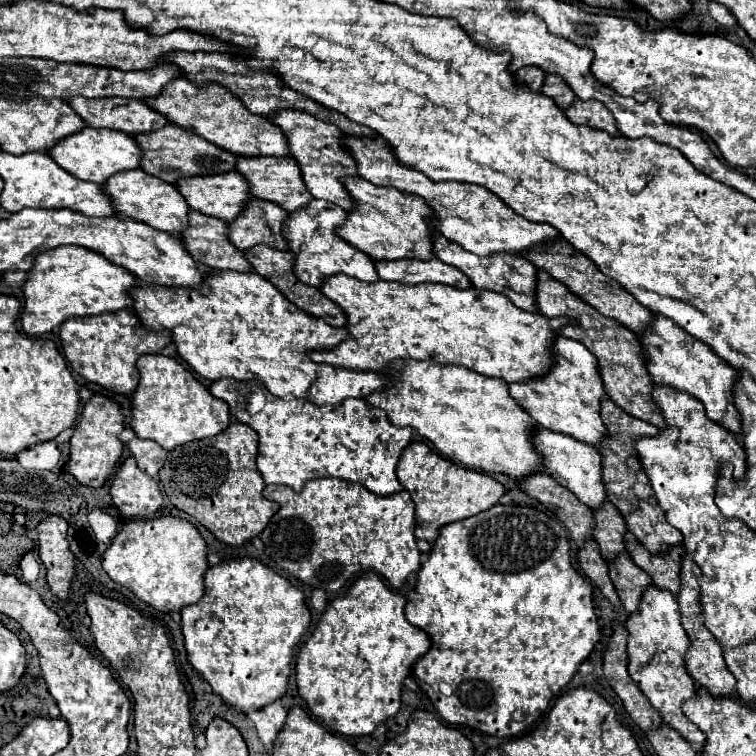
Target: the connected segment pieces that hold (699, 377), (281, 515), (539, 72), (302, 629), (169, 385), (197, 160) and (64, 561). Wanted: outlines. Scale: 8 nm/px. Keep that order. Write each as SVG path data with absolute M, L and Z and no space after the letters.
M661 315L655 317L653 325L643 335L639 335L639 339L643 341L643 345L647 347L647 353L651 357L649 371L651 371L651 379L655 383L689 393L691 397L695 397L697 401L701 401L705 405L707 417L711 421L715 421L717 425L735 433L739 439L743 437L739 409L733 401L733 391L737 387L739 377L737 377L735 369L731 369L731 365L719 361L719 357L715 357L715 353L711 353L711 349L703 341L691 337L689 333L679 329L673 321L669 321L667 317L661 317Z
M315 479L309 481L303 491L295 493L285 485L267 485L263 497L277 501L279 511L271 517L267 529L261 533L261 541L267 547L267 555L277 563L279 569L291 573L299 581L337 593L347 581L357 577L361 571L375 571L383 575L391 587L399 589L407 575L421 569L421 551L415 541L415 503L407 491L377 497L363 485L349 485L343 479Z
M535 65L523 67L523 69L517 71L517 77L519 77L521 81L525 81L533 91L539 91L539 89L543 87L545 75L547 75L547 73L543 73L543 69L539 69L539 67L535 67Z
M249 557L209 567L205 573L203 597L197 603L181 609L181 627L185 629L183 633L189 663L201 673L205 681L209 681L217 695L221 695L233 709L241 713L247 713L249 709L263 709L287 693L291 659L309 625L311 613L303 593L271 569L267 583L267 567L261 561Z
M143 355L137 361L141 373L139 387L133 395L133 421L131 427L137 437L157 441L165 451L171 451L183 443L219 435L231 423L229 405L213 397L209 389L195 379L195 375L183 367L177 359L165 355Z
M167 125L159 131L151 133L139 133L135 135L139 147L143 149L143 165L147 173L167 181L175 183L185 177L197 177L197 175L219 175L219 173L229 173L235 171L235 161L239 155L231 151L223 151L217 145L211 145L207 139L179 127L179 125Z
M47 515L39 525L39 559L47 569L47 583L59 599L67 597L73 577L73 553L67 545L67 521L59 515Z

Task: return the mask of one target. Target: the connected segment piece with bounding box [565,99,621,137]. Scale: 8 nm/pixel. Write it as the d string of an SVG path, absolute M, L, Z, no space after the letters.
M575 99L571 103L571 107L565 111L565 115L567 115L567 119L571 123L577 123L577 125L579 123L587 123L589 127L603 129L603 131L607 131L613 137L619 137L621 135L619 129L617 129L615 119L611 115L611 111L603 103L599 103L599 101L593 101L593 99L591 101Z

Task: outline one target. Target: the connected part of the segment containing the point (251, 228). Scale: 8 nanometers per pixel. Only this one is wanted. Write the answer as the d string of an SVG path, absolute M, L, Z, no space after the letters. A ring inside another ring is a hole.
M255 199L249 203L247 211L239 215L239 221L229 223L229 241L241 251L247 251L255 245L267 245L285 251L289 249L283 235L283 223L287 215L289 213L279 205Z

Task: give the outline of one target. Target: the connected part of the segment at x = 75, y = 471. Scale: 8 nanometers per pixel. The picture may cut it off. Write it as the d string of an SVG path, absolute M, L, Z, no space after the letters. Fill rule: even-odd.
M93 395L81 413L81 421L77 423L73 437L71 437L71 455L69 455L69 463L67 469L71 471L71 475L87 485L87 487L103 487L105 481L113 475L113 471L119 467L119 459L123 453L123 443L119 441L119 433L123 431L123 413L121 407L103 397L103 395Z

